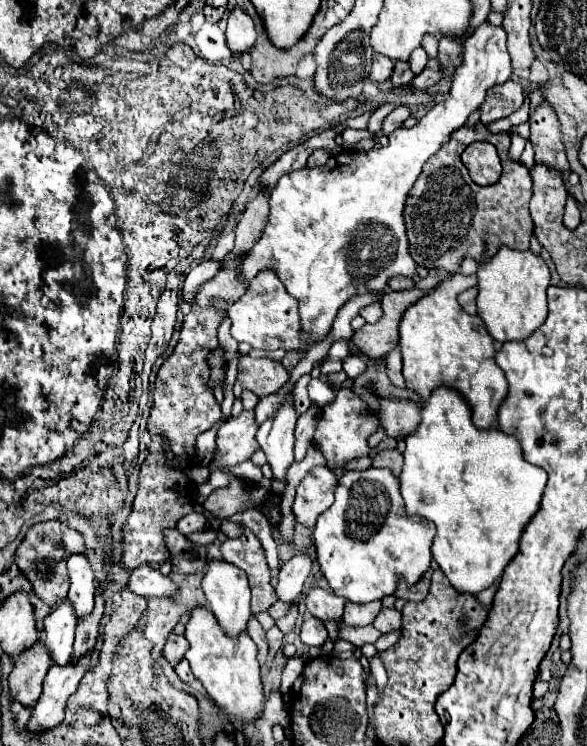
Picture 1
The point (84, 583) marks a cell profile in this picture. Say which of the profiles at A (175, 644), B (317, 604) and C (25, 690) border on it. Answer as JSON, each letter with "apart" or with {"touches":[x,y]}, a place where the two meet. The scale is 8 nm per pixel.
{"A":"apart","B":"apart","C":"apart"}

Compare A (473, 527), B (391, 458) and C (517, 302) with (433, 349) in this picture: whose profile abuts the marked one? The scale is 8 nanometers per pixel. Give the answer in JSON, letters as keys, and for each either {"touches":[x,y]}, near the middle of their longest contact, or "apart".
{"A":{"touches":[464,400]},"B":"apart","C":{"touches":[486,327]}}

